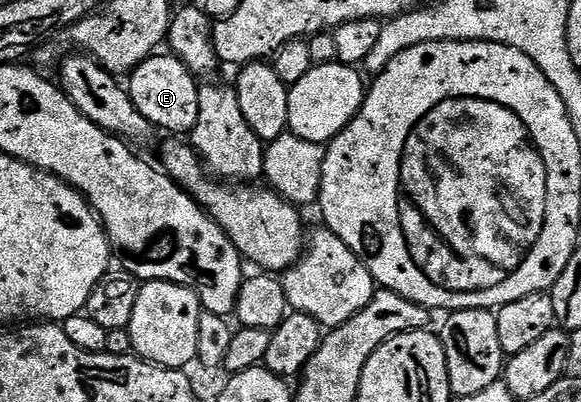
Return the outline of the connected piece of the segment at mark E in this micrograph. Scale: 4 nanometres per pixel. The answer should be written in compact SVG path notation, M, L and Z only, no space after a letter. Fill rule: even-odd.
M157 52L132 71L126 89L134 108L157 131L169 130L169 135L184 136L198 124L200 86L196 75L190 73L181 58L171 52Z

